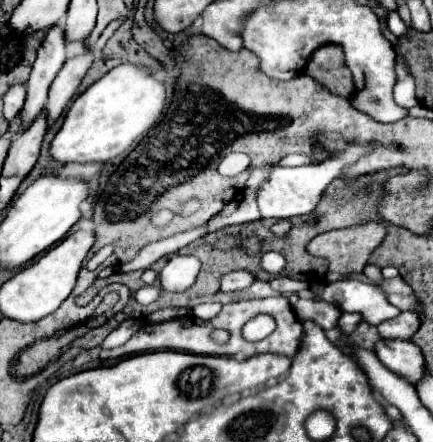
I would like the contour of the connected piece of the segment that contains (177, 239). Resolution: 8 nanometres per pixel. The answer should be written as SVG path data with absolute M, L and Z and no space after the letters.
M208 222L206 224L200 224L196 228L190 228L190 230L184 230L180 234L174 234L170 238L164 238L164 240L158 240L158 242L152 242L148 246L144 246L134 260L122 264L118 270L120 272L136 272L136 270L146 270L150 268L156 260L168 256L168 254L174 254L178 250L182 250L184 246L188 246L190 242L202 238L204 234L208 232Z

